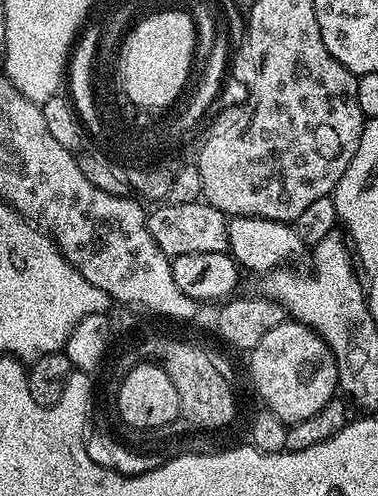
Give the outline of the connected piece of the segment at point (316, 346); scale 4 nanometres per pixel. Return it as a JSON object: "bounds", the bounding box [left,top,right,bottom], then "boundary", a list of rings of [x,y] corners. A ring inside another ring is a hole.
{"bounds":[248,320,338,423],"boundary":[[[286,320],[279,324],[279,328],[271,328],[263,340],[248,355],[249,374],[253,377],[253,386],[257,394],[262,398],[264,405],[275,416],[282,418],[285,423],[307,420],[314,412],[319,412],[327,400],[331,400],[338,393],[337,361],[331,352],[331,348],[312,330],[304,326],[302,322]]]}

